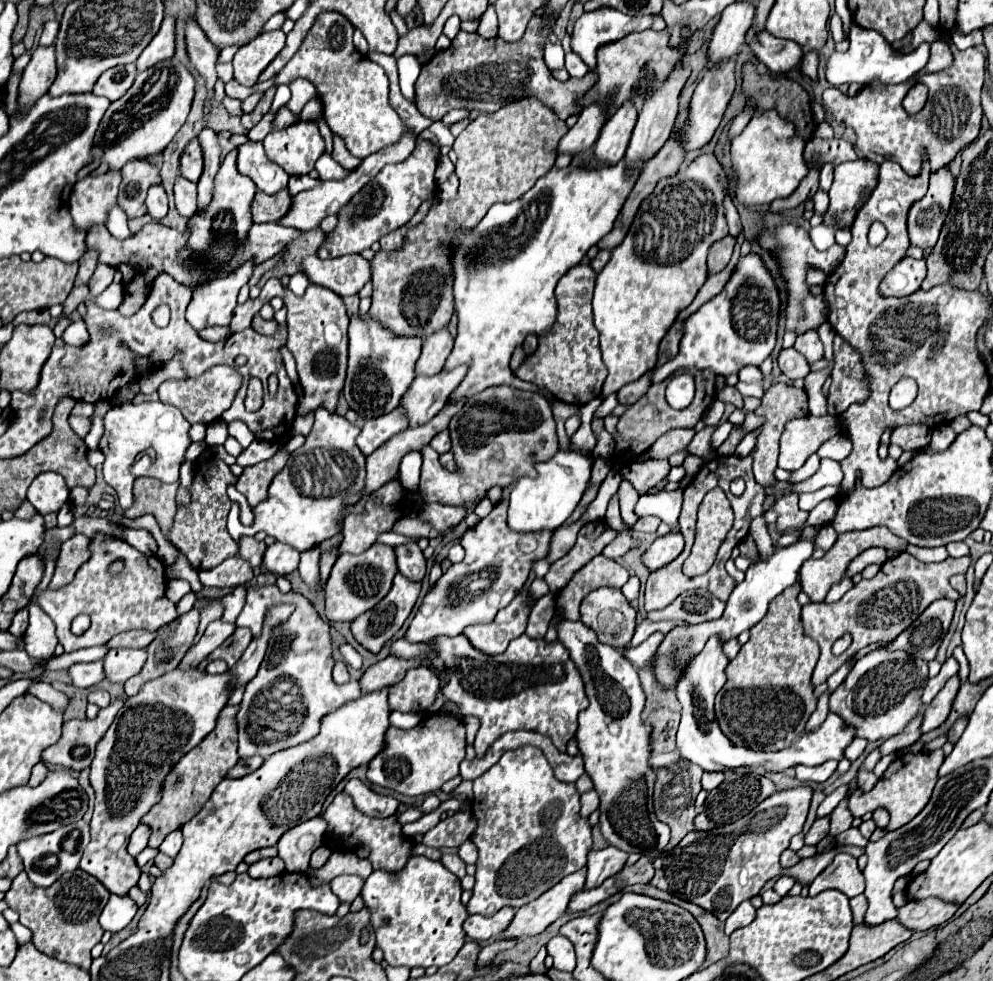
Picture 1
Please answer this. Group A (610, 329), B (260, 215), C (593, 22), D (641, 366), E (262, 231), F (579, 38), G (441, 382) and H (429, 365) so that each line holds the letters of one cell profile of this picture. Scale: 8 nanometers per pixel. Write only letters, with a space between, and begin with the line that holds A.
A D
B
C F
E
G
H

